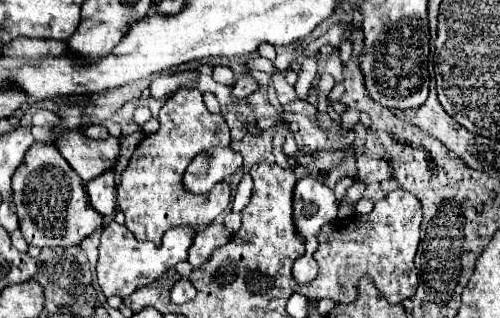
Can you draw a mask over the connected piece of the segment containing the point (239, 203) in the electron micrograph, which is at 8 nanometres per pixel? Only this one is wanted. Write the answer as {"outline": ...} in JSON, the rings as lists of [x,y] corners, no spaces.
{"outline":[[[245,173],[243,179],[237,185],[237,193],[235,193],[235,199],[233,199],[233,211],[235,213],[239,213],[247,205],[251,189],[253,189],[253,179],[249,173]]]}

